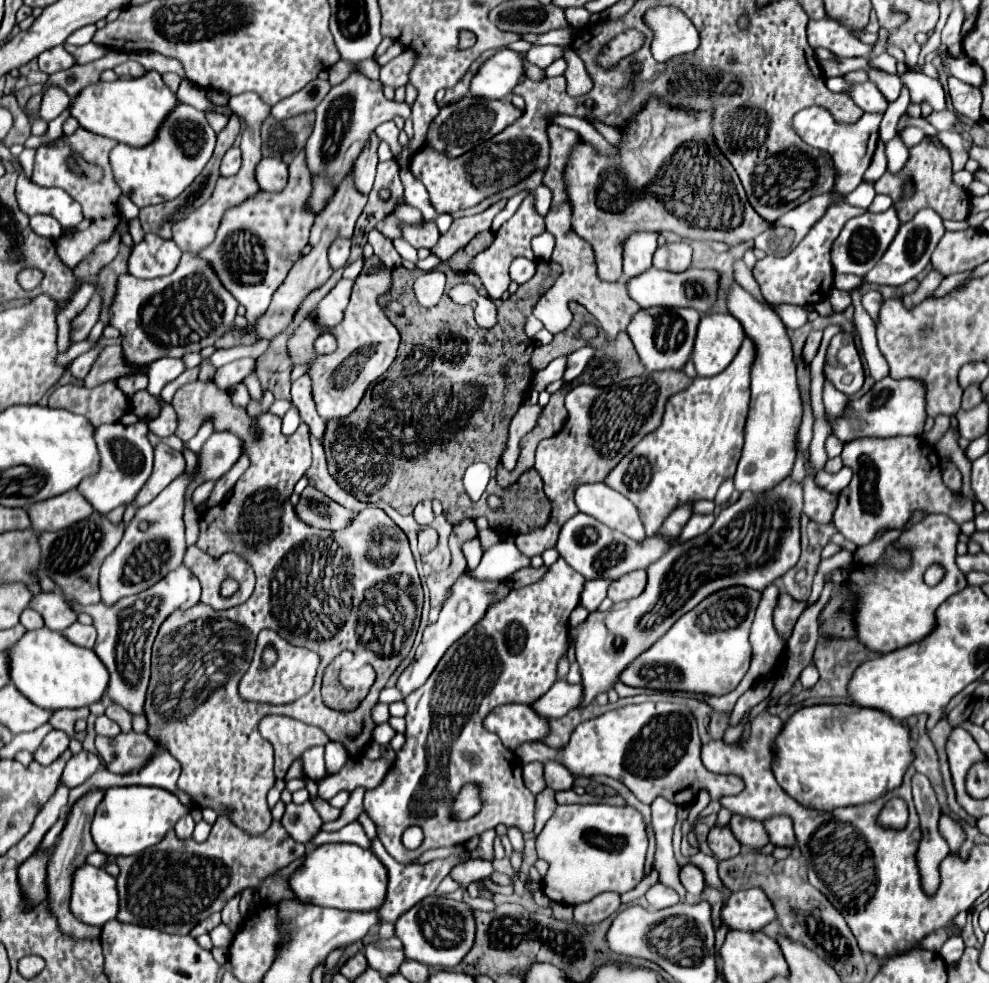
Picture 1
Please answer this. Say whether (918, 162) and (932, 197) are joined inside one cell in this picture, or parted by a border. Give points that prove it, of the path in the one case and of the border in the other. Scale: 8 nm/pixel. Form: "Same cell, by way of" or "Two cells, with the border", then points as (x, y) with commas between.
Same cell, by way of (934, 180)

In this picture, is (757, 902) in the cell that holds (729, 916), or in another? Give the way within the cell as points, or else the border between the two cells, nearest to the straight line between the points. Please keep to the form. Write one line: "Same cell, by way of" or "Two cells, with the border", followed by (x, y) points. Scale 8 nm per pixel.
Same cell, by way of (741, 910)

